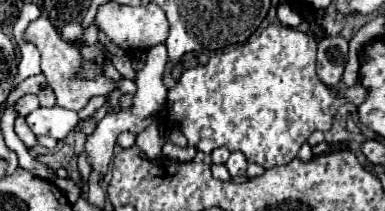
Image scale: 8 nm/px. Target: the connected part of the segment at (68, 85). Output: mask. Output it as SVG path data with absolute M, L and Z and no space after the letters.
M38 17L38 19L28 23L26 39L40 49L40 53L42 53L42 73L46 75L48 85L54 89L58 105L64 107L64 109L80 111L82 107L86 107L86 103L94 95L108 95L114 89L120 89L122 93L134 93L136 91L136 83L130 81L130 79L122 79L118 83L116 81L108 81L104 75L100 75L96 79L84 79L80 75L80 71L82 71L82 53L76 47L72 47L70 43L62 41L60 35L56 33L54 25L46 17Z

